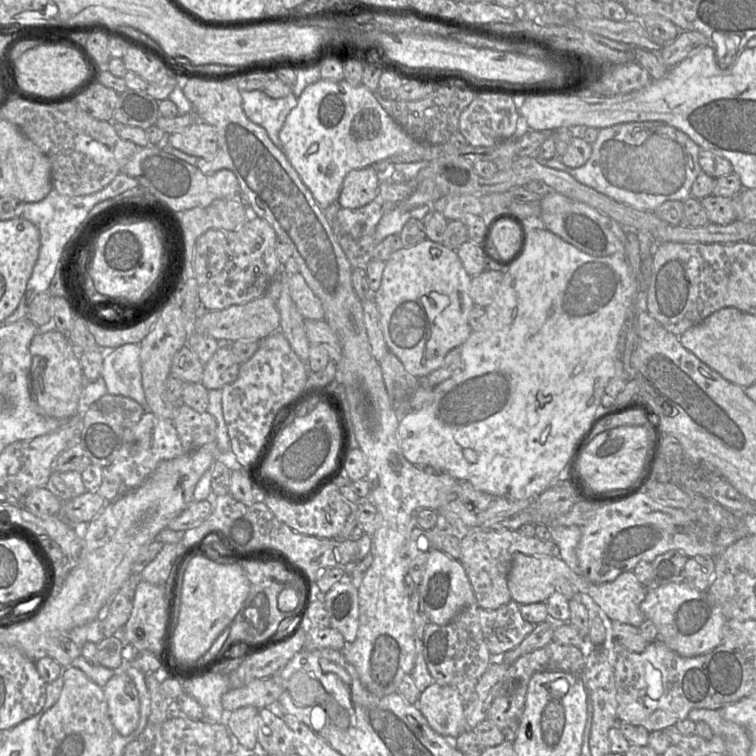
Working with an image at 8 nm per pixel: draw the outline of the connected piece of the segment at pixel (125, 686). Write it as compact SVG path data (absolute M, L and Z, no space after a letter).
M116 672L103 687L113 727L122 736L131 734L140 717L138 691L125 672Z

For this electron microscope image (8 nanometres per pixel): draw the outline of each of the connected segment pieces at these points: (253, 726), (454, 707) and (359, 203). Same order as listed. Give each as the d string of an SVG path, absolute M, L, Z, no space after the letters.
M245 706L227 713L226 727L245 748L261 752L257 740L257 708Z
M432 683L414 704L429 726L446 738L456 738L465 728L464 709L458 691L451 685Z
M375 166L350 171L343 180L338 204L347 209L357 209L369 204L379 193L382 180L383 175Z

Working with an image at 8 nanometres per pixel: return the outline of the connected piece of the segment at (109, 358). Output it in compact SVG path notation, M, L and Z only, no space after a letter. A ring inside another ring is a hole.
M125 344L107 351L103 359L101 378L105 381L107 393L135 400L148 410L142 386L140 345Z

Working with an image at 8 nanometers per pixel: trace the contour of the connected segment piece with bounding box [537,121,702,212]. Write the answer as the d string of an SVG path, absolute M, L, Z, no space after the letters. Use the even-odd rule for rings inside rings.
M661 121L628 122L599 129L592 144L592 154L587 162L578 168L566 166L558 156L552 159L537 158L541 165L570 174L578 182L597 192L623 203L638 211L654 212L669 200L684 202L691 198L691 187L702 170L698 155L700 147L686 133Z

